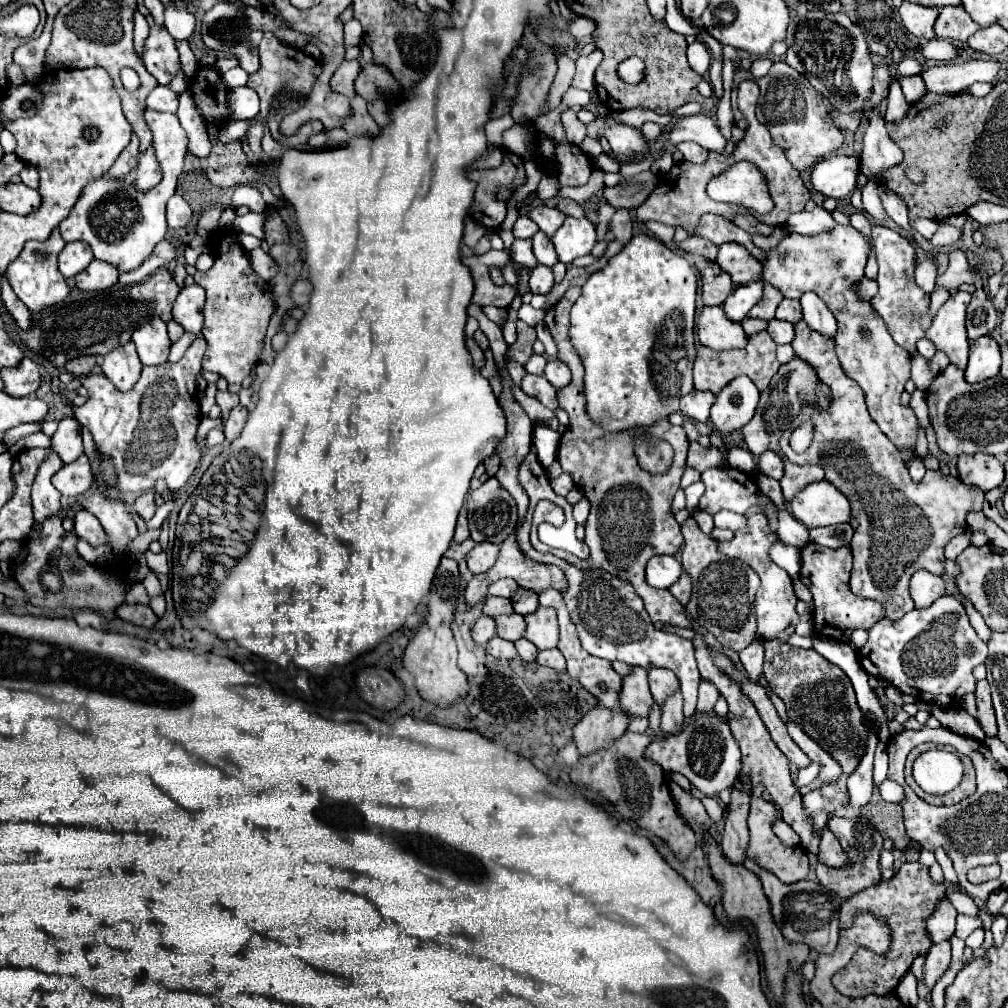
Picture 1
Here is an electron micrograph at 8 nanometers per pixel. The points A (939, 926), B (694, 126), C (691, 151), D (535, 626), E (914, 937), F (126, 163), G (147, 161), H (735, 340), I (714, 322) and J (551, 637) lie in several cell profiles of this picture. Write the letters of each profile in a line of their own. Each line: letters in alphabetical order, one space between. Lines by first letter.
A
B
C
D J
E
F
G
H I

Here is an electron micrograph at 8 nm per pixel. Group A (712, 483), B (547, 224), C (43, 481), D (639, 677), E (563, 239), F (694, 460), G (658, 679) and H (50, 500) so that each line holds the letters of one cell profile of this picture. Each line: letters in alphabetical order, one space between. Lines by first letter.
A
B
C H
D
E
F
G

